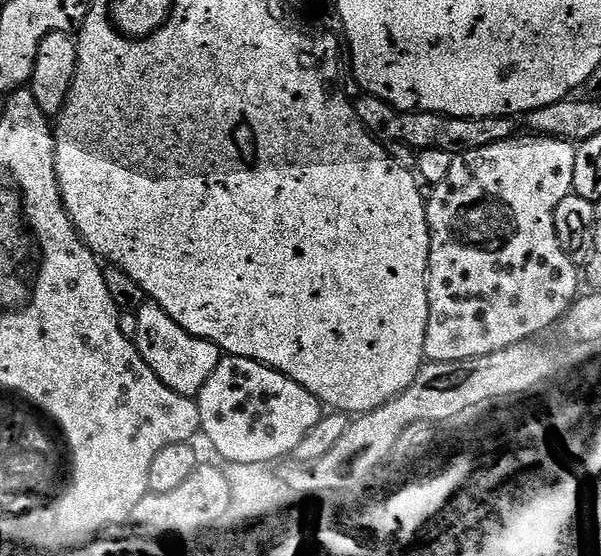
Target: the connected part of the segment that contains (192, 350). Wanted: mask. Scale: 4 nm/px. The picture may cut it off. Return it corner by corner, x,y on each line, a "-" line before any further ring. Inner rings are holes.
148,300
140,310
135,312
138,320
138,332
135,340
142,360
174,392
195,399
202,392
206,380
214,376
214,368
218,368
222,357
219,346
210,340
194,336
186,332
157,302

